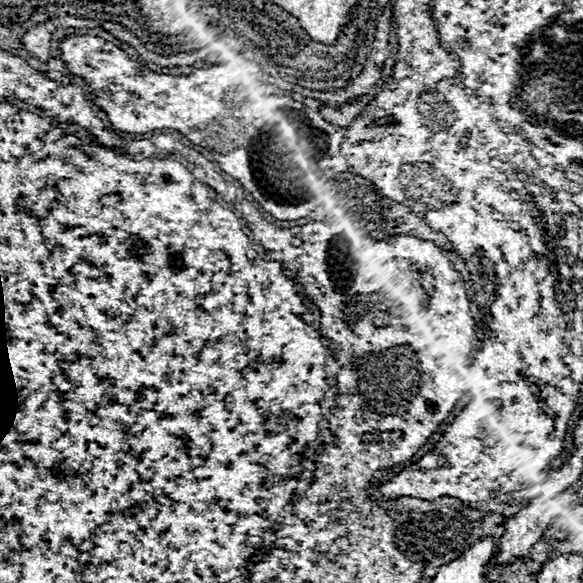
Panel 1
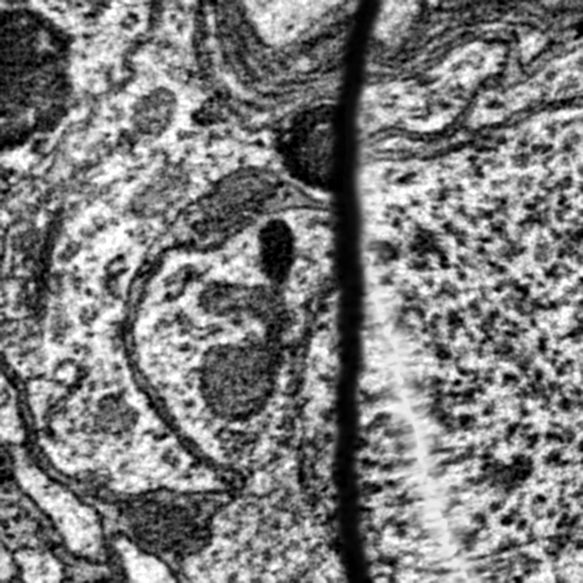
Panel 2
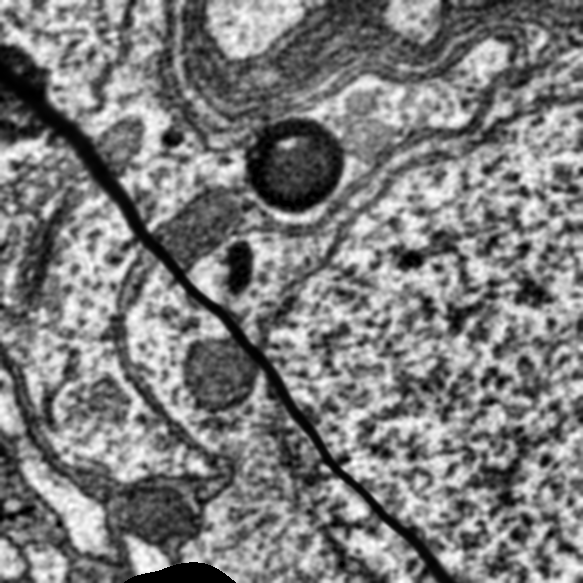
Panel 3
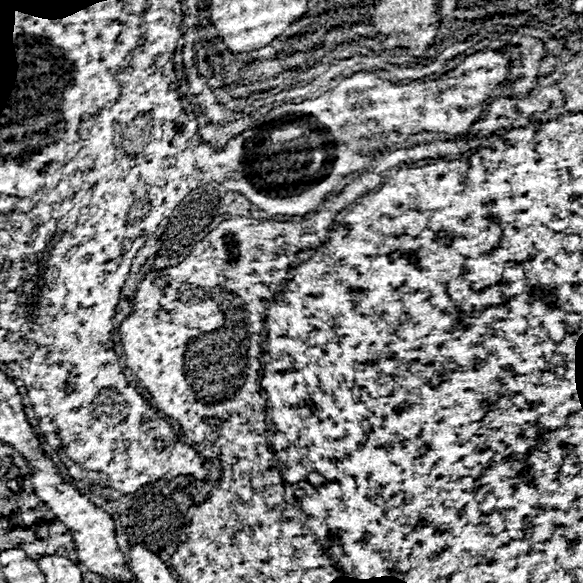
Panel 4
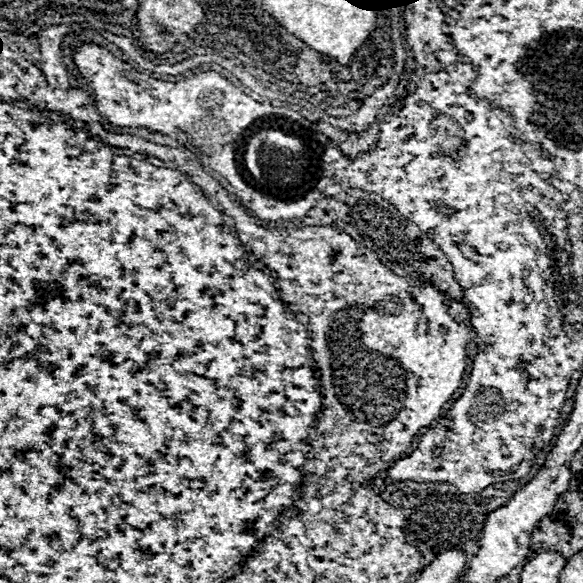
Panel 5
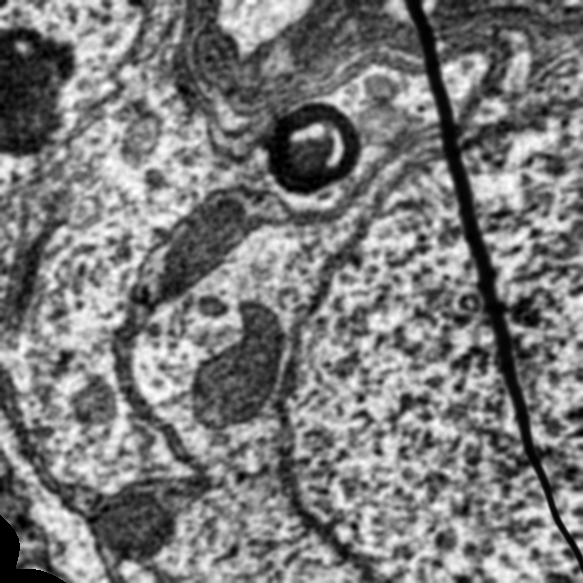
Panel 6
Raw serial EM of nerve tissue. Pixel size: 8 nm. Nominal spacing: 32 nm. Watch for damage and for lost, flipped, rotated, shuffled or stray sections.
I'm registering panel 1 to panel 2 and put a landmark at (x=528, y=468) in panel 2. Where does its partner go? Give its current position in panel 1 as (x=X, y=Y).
(x=53, y=468)

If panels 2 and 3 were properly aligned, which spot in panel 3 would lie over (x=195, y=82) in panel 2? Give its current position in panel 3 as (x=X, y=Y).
(x=165, y=102)

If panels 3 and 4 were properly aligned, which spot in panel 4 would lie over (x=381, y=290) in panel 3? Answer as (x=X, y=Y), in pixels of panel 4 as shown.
(x=378, y=284)

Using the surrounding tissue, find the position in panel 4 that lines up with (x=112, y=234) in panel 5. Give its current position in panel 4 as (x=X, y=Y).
(x=470, y=238)

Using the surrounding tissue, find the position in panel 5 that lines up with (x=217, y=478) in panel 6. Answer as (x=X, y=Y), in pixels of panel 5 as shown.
(x=369, y=478)

